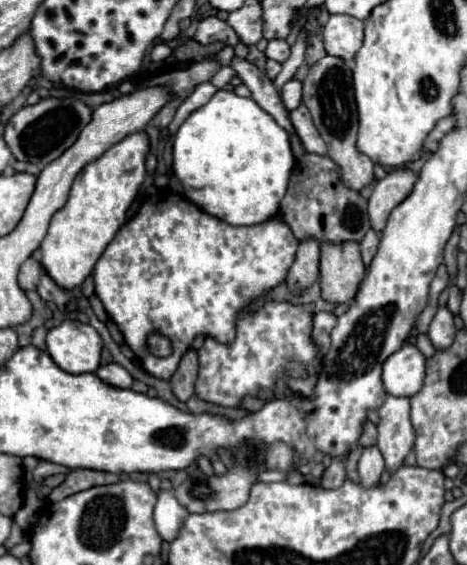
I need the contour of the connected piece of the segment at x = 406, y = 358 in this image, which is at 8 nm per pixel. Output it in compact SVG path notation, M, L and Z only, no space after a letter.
M405 343L399 351L389 355L383 363L383 387L389 395L395 397L411 397L419 387L423 387L423 363L425 357L421 351Z

